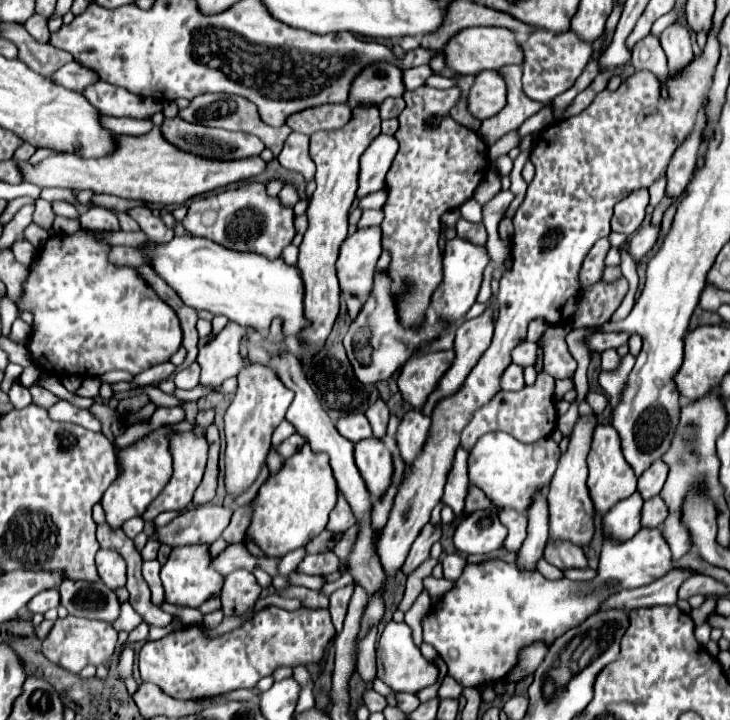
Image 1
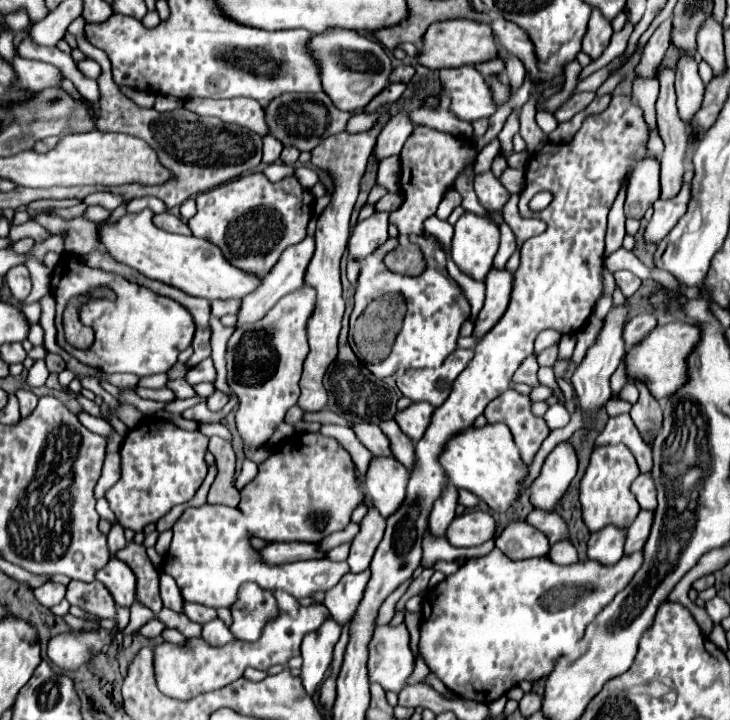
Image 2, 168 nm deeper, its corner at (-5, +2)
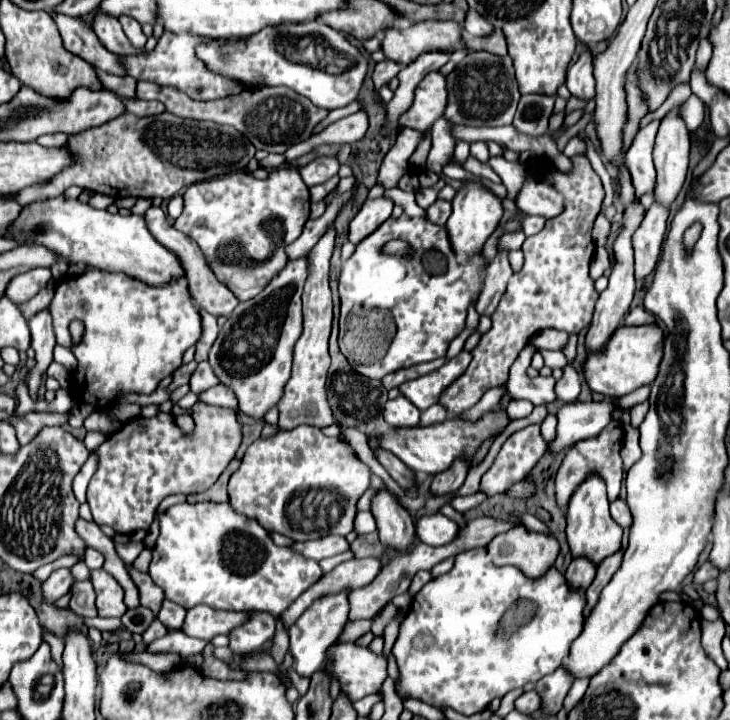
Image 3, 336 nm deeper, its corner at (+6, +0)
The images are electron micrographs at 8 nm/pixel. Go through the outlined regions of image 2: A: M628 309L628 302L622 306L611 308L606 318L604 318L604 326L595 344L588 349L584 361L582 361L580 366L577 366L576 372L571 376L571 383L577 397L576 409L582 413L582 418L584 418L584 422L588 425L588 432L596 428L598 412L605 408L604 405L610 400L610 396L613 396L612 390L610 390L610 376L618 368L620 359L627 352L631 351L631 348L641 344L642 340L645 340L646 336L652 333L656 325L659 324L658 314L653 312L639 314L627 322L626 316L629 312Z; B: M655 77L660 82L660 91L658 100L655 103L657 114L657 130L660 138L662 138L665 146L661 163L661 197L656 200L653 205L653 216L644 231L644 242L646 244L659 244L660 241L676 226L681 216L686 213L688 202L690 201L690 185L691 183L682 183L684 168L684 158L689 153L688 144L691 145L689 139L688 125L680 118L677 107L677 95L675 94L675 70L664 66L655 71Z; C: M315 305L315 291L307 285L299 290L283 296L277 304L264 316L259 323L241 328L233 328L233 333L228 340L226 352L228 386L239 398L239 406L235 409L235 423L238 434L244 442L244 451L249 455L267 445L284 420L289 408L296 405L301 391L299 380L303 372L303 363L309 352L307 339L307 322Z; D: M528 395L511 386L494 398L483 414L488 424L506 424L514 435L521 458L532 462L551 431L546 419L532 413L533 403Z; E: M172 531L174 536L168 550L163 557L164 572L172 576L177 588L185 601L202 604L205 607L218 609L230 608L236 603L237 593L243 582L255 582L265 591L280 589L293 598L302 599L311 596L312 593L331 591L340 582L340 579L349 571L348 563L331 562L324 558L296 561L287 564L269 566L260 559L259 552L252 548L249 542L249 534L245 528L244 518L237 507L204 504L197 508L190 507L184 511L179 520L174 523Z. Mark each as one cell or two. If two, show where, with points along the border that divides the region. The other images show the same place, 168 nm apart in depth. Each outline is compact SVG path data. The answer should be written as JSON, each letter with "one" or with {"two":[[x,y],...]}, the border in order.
{"A":{"two":[[627,322],[622,329],[622,339],[628,351]]},"B":{"two":[[683,184],[671,197],[660,197]]},"C":"one","D":"one","E":"one"}

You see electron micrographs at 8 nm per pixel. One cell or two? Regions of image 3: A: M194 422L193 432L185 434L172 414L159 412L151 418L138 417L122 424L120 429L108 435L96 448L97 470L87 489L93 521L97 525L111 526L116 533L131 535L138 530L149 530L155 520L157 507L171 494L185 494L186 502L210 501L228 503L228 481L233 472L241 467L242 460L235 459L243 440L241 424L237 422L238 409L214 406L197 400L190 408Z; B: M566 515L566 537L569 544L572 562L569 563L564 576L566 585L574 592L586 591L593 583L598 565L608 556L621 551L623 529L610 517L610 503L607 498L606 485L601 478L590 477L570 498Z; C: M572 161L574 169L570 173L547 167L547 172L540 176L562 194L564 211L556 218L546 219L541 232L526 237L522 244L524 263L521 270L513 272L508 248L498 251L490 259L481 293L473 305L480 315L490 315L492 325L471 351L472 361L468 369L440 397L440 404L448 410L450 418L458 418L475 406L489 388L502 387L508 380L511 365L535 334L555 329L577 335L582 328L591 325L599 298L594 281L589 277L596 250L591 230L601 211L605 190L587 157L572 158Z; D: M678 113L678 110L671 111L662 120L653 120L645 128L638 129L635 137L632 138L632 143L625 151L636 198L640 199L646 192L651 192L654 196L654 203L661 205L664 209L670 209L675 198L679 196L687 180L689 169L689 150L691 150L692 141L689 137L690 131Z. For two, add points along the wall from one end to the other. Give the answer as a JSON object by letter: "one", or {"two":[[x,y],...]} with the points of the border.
{"A":{"two":[[234,459],[222,470],[217,479],[207,489],[186,495]]},"B":{"two":[[572,559],[581,557],[597,565]]},"C":{"two":[[513,272],[495,309],[489,314]]},"D":{"two":[[662,120],[657,129],[651,152],[655,171],[653,192]]}}

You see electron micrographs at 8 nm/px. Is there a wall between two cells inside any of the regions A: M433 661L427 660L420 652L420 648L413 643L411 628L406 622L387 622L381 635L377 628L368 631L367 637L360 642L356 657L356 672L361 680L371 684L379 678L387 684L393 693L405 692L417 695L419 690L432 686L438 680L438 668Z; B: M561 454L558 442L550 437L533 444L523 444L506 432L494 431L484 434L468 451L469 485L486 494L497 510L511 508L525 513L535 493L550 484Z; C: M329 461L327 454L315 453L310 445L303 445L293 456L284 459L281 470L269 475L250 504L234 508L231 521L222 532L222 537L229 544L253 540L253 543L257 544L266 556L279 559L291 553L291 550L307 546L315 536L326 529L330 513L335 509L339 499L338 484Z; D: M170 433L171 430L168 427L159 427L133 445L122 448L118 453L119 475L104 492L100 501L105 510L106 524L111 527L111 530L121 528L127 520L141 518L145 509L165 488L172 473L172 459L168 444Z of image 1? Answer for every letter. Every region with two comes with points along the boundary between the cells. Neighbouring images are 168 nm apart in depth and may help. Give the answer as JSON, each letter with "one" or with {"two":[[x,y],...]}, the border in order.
{"A":{"two":[[379,635],[375,645],[376,676]]},"B":"one","C":{"two":[[250,504],[250,515],[248,525],[243,534],[244,539]]},"D":"one"}

